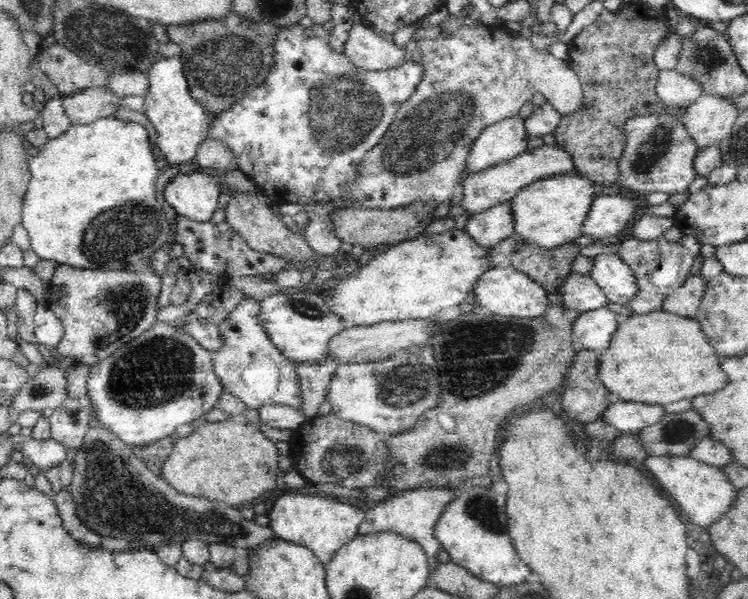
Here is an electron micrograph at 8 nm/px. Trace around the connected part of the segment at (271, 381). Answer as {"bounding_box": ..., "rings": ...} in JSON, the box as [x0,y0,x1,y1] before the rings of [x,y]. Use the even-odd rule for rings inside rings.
{"bounding_box":[213,295,304,412],"rings":[[[242,295],[236,308],[220,323],[220,346],[213,351],[216,373],[224,381],[224,388],[227,392],[240,396],[247,404],[247,407],[259,409],[265,404],[286,404],[296,412],[303,412],[304,389],[300,379],[299,367],[301,363],[288,357],[272,339],[268,325],[262,319],[262,299],[248,295]]]}

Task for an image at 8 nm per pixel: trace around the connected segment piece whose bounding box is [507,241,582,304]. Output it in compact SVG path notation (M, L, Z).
M575 241L556 248L544 248L534 242L524 242L518 252L514 252L512 256L509 256L507 264L528 273L532 279L546 285L552 304L562 304L562 302L558 302L560 298L564 301L564 295L560 293L562 292L562 286L566 284L568 278L574 273L574 262L580 256L582 256L582 246Z

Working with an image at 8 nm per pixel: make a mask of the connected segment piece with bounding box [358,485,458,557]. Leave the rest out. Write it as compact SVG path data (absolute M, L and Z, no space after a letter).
M445 485L439 487L416 487L415 489L404 490L400 496L395 495L390 500L371 504L366 509L366 518L360 524L358 534L396 531L422 542L428 556L437 556L443 549L443 546L440 537L436 535L436 526L438 526L438 520L442 518L442 514L452 504L452 500L456 499L458 499L458 492L454 492L454 488L448 488Z

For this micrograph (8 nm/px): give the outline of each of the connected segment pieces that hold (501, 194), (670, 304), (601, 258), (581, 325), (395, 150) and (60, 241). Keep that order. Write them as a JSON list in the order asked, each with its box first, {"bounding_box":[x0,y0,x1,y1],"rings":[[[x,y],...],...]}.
[{"bounding_box":[463,143,575,213],"rings":[[[556,143],[546,144],[535,150],[525,151],[507,162],[484,170],[472,171],[464,182],[463,205],[466,211],[477,213],[492,205],[500,204],[502,201],[514,199],[524,188],[528,188],[532,184],[574,171],[575,157],[569,150]]]},{"bounding_box":[664,274,710,317],"rings":[[[689,274],[686,280],[676,287],[664,300],[664,310],[680,315],[696,317],[697,312],[706,296],[710,280],[702,274]]]},{"bounding_box":[590,252,640,306],"rings":[[[620,252],[602,254],[594,258],[594,270],[590,272],[596,281],[606,289],[609,302],[627,306],[640,294],[640,283],[634,269],[622,259]]]},{"bounding_box":[574,306,620,353],"rings":[[[603,306],[596,310],[580,313],[574,322],[574,336],[582,348],[604,353],[610,348],[612,338],[620,326],[618,312],[614,308]]]},{"bounding_box":[304,24,591,255],"rings":[[[506,24],[482,26],[478,30],[461,26],[461,29],[452,35],[418,40],[417,46],[422,50],[426,79],[411,100],[403,105],[380,143],[374,146],[358,164],[353,179],[339,196],[340,200],[336,202],[334,198],[304,205],[304,210],[310,218],[305,229],[305,238],[316,251],[334,255],[341,249],[343,240],[336,233],[335,215],[336,212],[346,209],[346,204],[356,206],[358,209],[393,209],[416,199],[444,202],[452,198],[457,180],[467,168],[472,148],[481,132],[508,116],[518,114],[523,104],[531,101],[535,92],[541,92],[558,110],[561,117],[576,115],[591,106],[580,77],[569,60],[558,60],[549,52],[537,52],[530,40],[510,36]]]},{"bounding_box":[23,117,171,270],"rings":[[[109,117],[94,122],[92,125],[74,125],[68,130],[64,137],[50,139],[50,142],[42,146],[42,152],[36,156],[32,164],[32,176],[24,198],[23,220],[24,228],[30,235],[32,249],[42,259],[55,260],[61,265],[70,265],[74,268],[87,268],[92,270],[124,270],[128,266],[138,266],[142,268],[150,260],[154,252],[160,248],[168,248],[169,233],[171,225],[168,216],[164,212],[164,206],[159,201],[159,181],[164,169],[158,168],[156,162],[156,150],[154,142],[150,136],[150,130],[140,124],[140,122],[126,122],[115,117]]]}]

